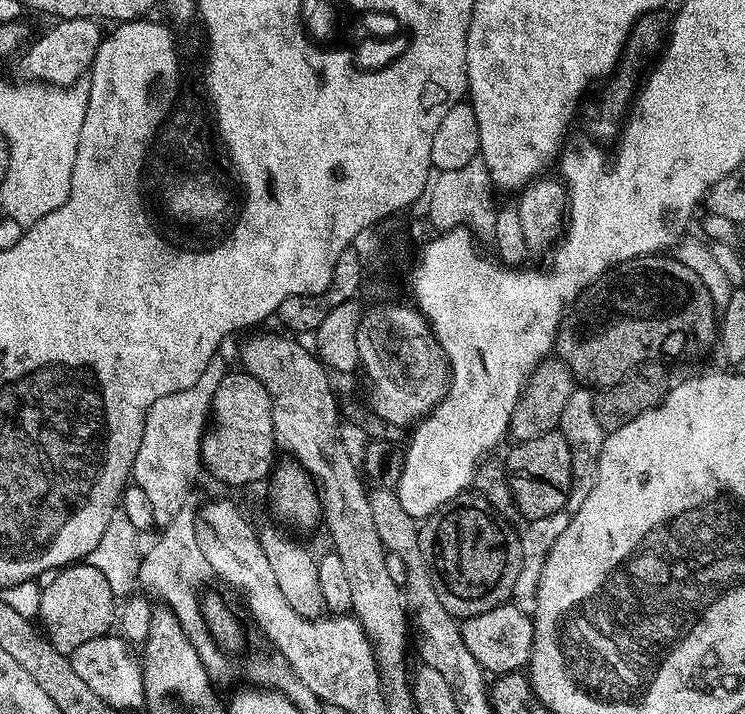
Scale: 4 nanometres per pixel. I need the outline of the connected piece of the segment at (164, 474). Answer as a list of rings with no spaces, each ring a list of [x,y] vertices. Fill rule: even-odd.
[[[199,384],[164,395],[154,402],[144,423],[143,440],[139,454],[135,456],[132,478],[150,500],[153,520],[162,530],[188,504],[190,488],[202,469],[204,424],[210,416],[210,396],[204,387]]]

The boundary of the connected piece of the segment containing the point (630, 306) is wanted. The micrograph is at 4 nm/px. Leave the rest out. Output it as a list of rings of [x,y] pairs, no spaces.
[[[657,254],[655,256],[639,256],[633,260],[627,260],[617,264],[614,268],[609,268],[607,272],[602,272],[593,284],[585,287],[582,295],[575,301],[574,307],[567,313],[562,327],[558,333],[558,339],[554,345],[559,359],[563,360],[572,370],[572,375],[577,381],[585,380],[588,384],[604,384],[600,386],[611,386],[624,379],[629,372],[641,367],[645,362],[651,361],[661,352],[664,356],[684,356],[687,352],[704,352],[712,343],[714,345],[718,340],[718,311],[712,304],[711,296],[702,278],[690,270],[675,255]]]

